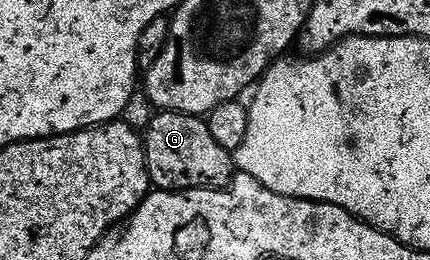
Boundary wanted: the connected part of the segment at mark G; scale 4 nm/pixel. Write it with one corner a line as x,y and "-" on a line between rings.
158,111
153,114
150,126
144,129
144,148
146,151
146,168
150,171
151,182
162,191
181,191
184,189
201,189
213,186
223,177
229,178
235,172
236,161
231,153
224,151
216,139
212,139
209,124
202,117
190,117
186,113
167,113

